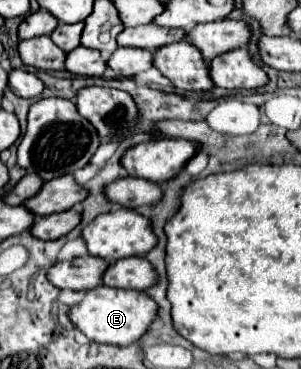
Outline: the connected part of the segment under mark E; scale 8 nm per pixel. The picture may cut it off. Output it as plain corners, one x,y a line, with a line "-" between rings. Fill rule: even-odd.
97,286
85,290
85,296
79,304
69,308
69,318
77,330
81,330
91,342
129,346
139,340
151,326
157,316
157,304
145,292
135,290
119,290
111,286

